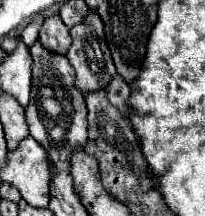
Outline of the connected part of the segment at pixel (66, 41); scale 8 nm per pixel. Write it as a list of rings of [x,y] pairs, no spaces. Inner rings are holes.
[[[51,16],[45,20],[45,24],[41,26],[39,32],[39,42],[57,54],[65,54],[67,48],[71,46],[71,36],[69,36],[69,28],[63,24],[63,20],[59,16]]]

